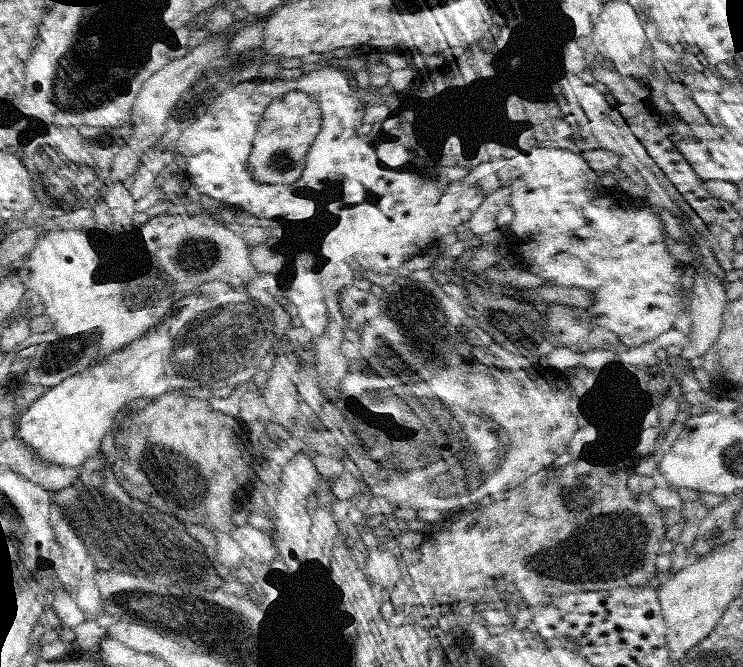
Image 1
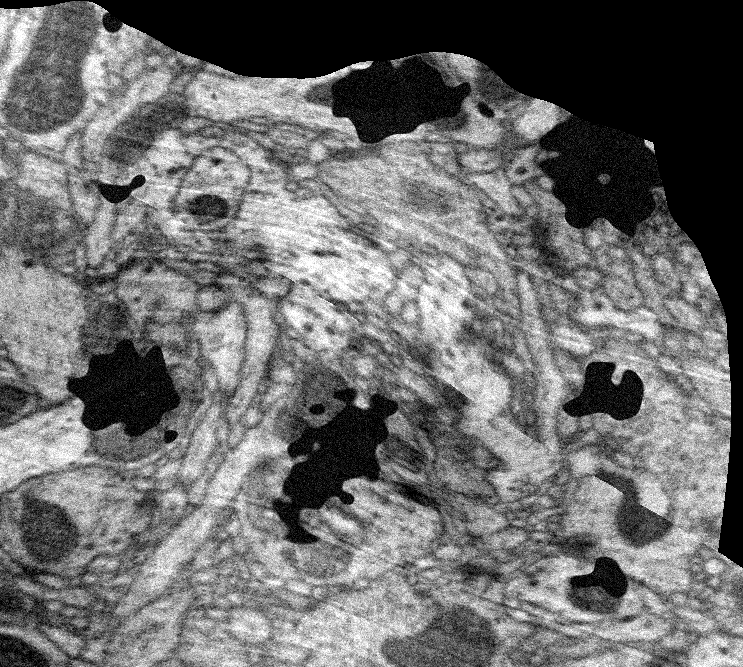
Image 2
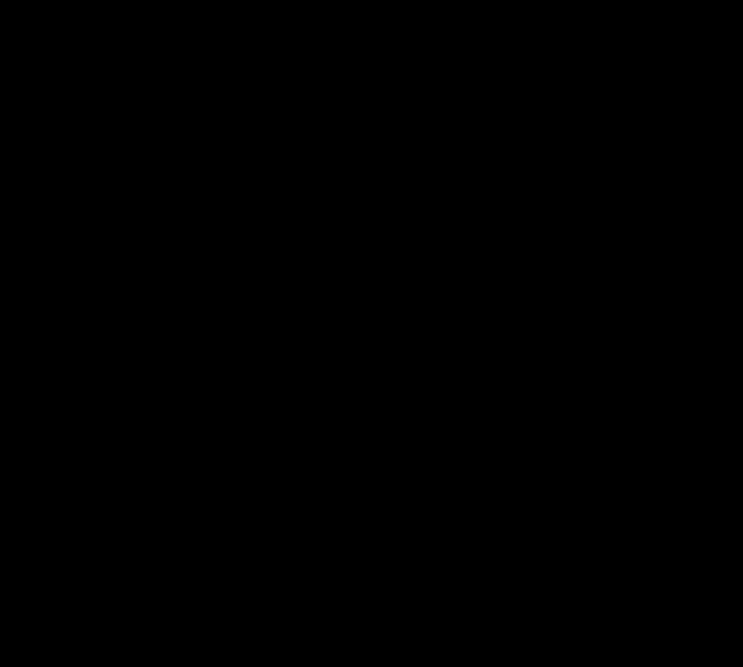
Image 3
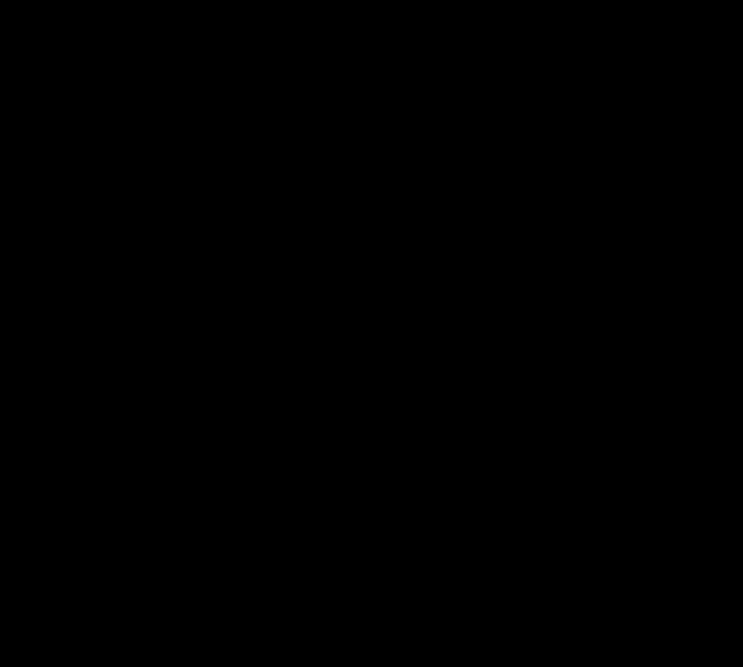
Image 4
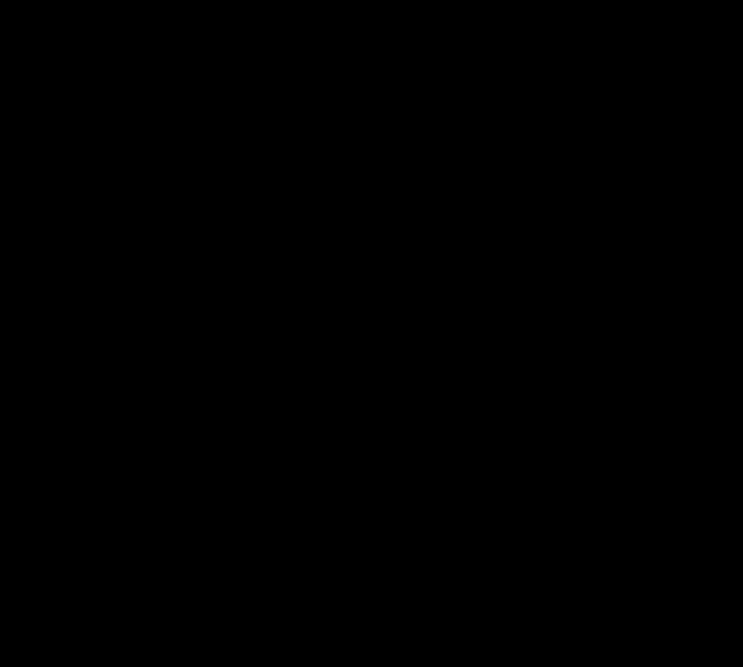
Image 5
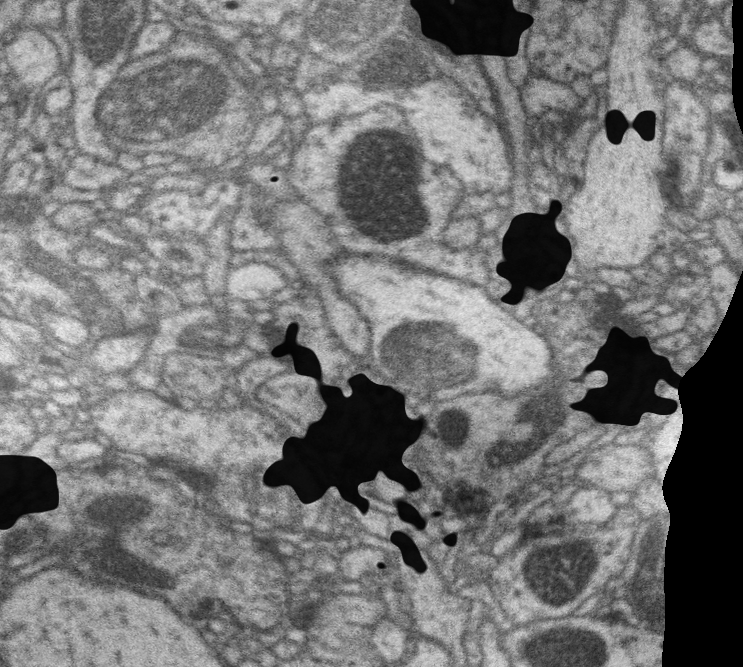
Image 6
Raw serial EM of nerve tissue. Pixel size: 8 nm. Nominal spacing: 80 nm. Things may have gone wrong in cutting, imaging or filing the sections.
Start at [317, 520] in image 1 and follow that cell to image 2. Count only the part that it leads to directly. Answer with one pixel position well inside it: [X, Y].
[143, 641]

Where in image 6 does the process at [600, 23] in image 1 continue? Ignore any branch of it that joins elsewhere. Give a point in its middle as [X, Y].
[33, 59]

